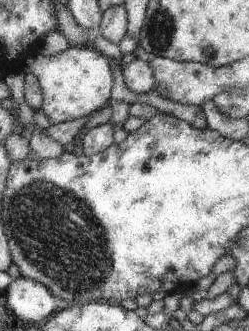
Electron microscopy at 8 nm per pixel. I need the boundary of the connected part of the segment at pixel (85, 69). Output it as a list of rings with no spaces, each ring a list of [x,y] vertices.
[[[71,47],[52,56],[41,53],[27,55],[23,61],[24,74],[33,74],[42,91],[41,109],[50,124],[63,123],[90,116],[109,103],[111,89],[111,69],[107,56],[97,53],[93,48]]]

